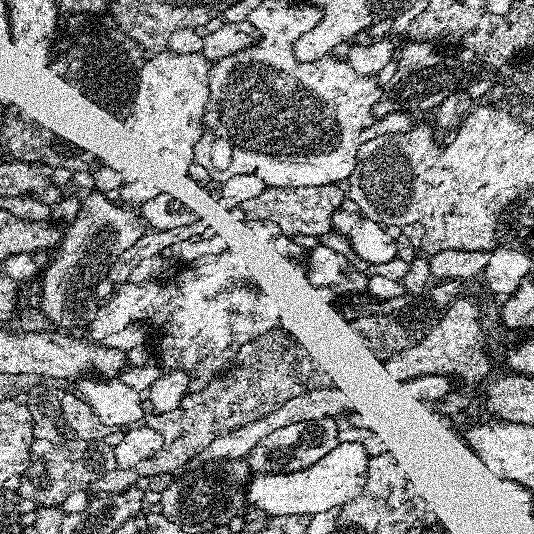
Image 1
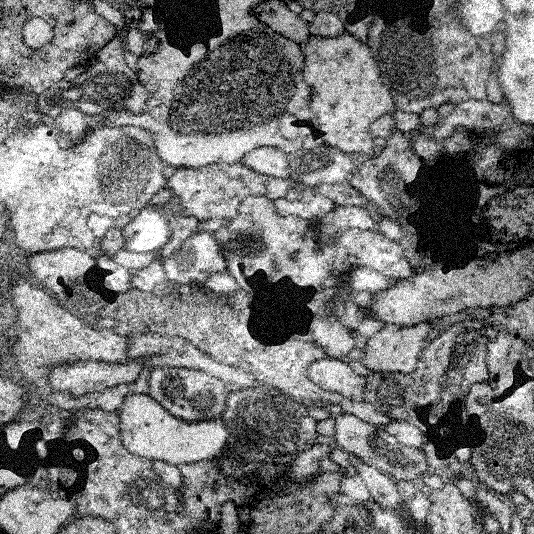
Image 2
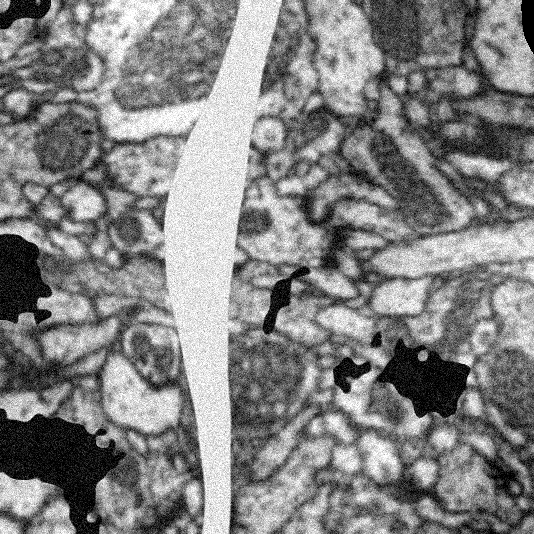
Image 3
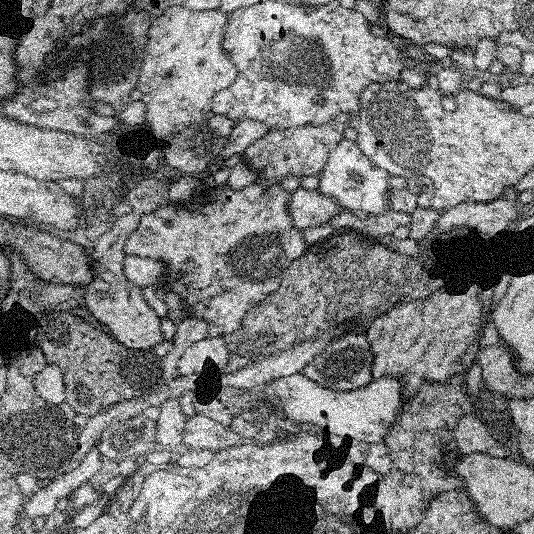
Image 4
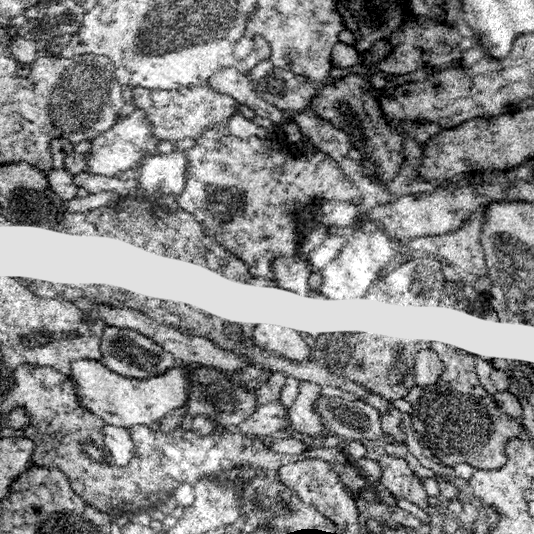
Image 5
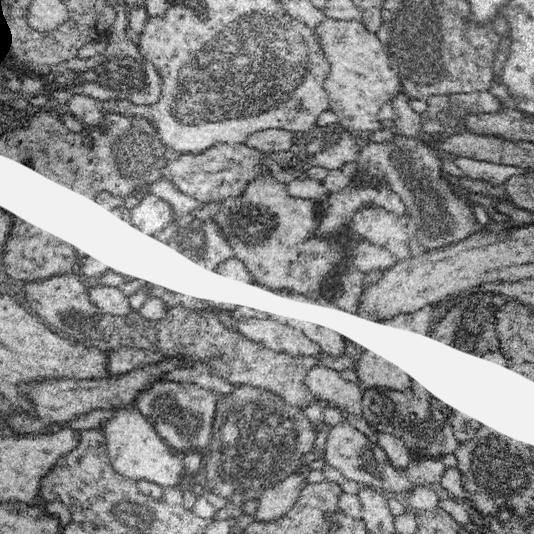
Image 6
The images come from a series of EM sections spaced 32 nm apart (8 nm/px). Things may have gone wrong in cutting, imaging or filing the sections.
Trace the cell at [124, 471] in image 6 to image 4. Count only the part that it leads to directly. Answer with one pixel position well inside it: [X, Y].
[365, 416]

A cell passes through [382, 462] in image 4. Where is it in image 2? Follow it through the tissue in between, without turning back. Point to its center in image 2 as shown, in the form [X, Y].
[171, 474]

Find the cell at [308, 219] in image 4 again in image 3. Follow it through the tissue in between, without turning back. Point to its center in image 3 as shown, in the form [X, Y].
[136, 236]

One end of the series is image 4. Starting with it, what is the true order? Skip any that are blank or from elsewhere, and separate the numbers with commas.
4, 5, 1, 2, 3, 6

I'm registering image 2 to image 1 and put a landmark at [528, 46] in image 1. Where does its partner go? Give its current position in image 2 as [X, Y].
[11, 77]

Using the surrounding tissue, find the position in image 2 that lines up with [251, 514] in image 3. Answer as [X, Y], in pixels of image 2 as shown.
[269, 530]

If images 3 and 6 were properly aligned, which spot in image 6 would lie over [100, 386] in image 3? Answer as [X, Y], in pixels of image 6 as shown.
[107, 441]

